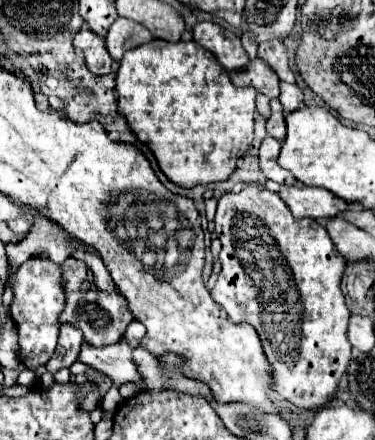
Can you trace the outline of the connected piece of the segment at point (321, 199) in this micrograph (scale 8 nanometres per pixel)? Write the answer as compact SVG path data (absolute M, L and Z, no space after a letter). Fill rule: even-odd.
M296 183L292 187L280 187L278 195L288 205L288 209L296 219L304 219L304 217L328 219L348 207L346 201L338 199L328 189L306 187L302 183Z

